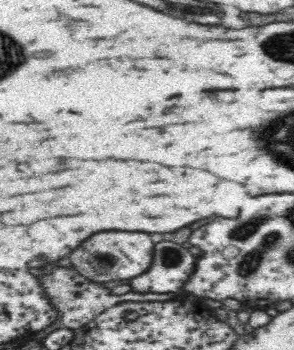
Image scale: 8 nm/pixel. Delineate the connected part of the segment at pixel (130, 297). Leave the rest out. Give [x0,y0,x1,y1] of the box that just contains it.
[42,269,180,329]

